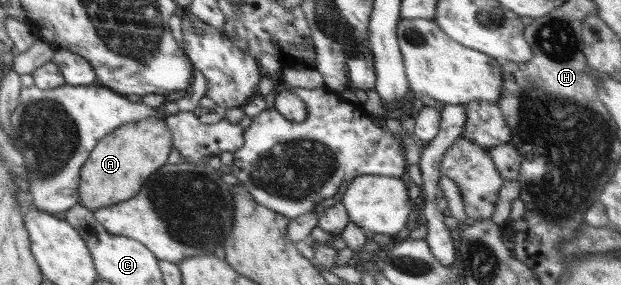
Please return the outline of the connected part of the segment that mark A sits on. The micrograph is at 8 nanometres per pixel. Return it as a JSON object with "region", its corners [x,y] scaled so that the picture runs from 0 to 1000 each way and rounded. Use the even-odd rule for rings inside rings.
{"region":[[[242,407],[193,439],[167,477],[142,544],[129,604],[126,712],[151,744],[216,691],[238,618],[267,579],[277,519],[277,470],[266,418]]]}

